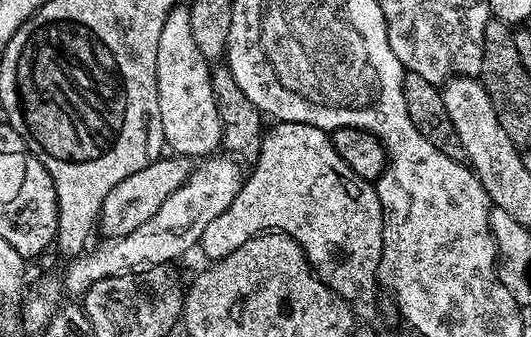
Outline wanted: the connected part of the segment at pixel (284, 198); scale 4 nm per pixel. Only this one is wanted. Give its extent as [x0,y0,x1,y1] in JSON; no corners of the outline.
[199,121,383,321]

